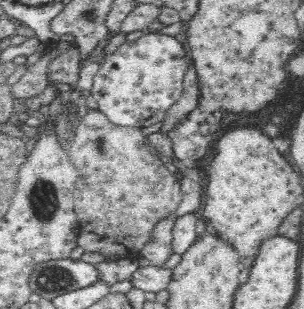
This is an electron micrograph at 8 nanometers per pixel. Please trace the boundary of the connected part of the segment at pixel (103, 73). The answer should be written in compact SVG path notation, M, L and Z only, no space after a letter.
M155 32L142 33L141 37L126 41L126 44L122 44L112 56L106 58L96 72L90 90L98 104L98 110L102 111L114 124L143 129L162 122L168 109L180 100L186 72L188 72L186 50L176 37Z

